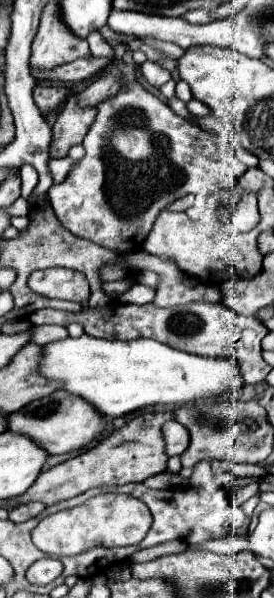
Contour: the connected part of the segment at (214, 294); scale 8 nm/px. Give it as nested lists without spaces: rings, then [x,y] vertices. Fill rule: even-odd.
[[[135,252],[129,256],[128,260],[129,264],[138,271],[142,268],[149,268],[161,274],[161,282],[157,286],[157,294],[153,300],[155,306],[179,306],[179,304],[187,304],[193,300],[209,300],[211,304],[217,304],[223,300],[223,294],[219,288],[205,286],[205,284],[191,288],[191,286],[181,284],[181,272],[159,256]]]

